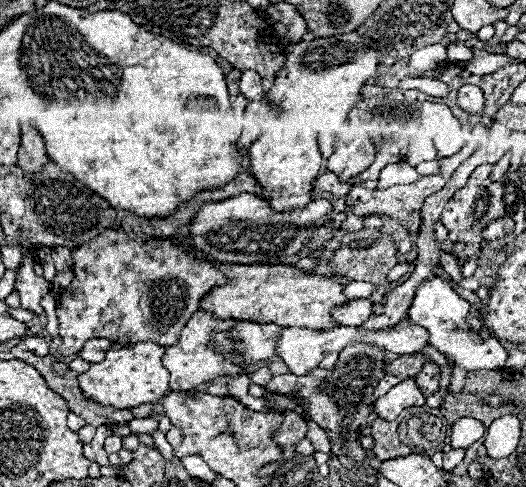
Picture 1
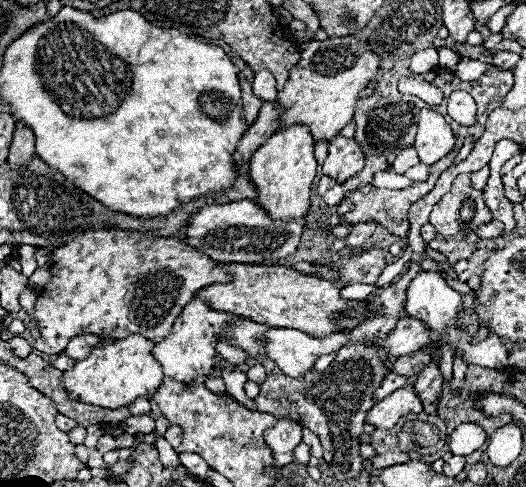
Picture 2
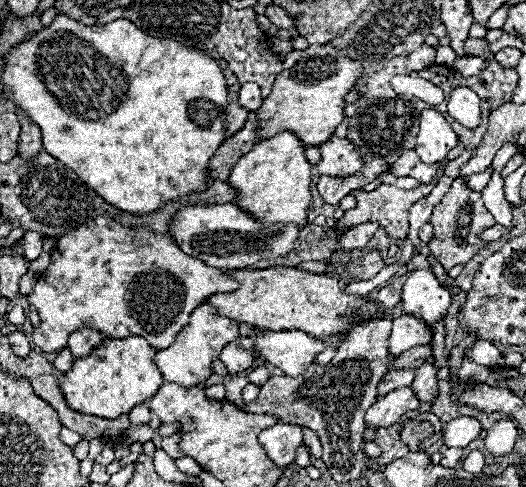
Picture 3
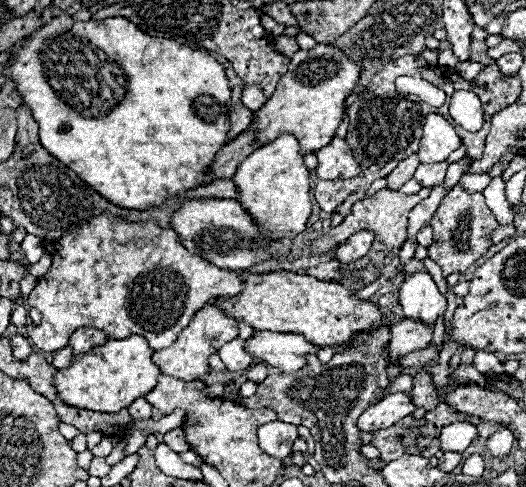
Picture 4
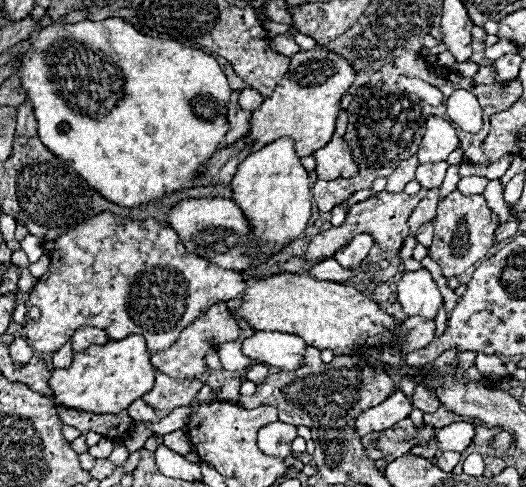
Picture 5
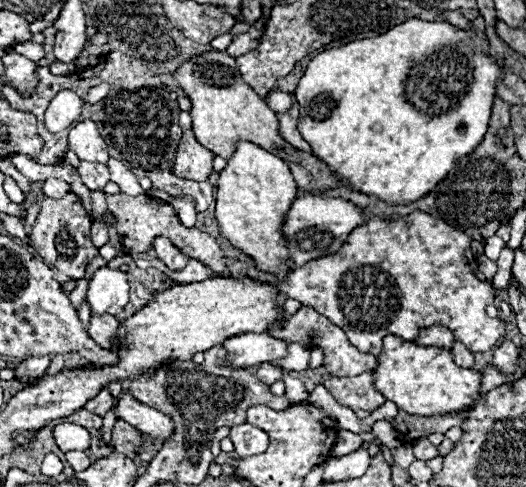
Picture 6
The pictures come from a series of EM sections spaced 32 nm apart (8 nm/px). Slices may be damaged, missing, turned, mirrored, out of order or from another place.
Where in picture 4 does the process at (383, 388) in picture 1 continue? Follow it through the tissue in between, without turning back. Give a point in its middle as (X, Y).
(403, 383)

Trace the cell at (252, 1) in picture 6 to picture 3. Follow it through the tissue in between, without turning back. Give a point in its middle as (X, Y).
(277, 15)

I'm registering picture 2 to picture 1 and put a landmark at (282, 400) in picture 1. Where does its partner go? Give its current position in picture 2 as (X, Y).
(277, 402)

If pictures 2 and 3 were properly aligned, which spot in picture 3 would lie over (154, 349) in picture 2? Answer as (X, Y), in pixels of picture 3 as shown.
(158, 354)

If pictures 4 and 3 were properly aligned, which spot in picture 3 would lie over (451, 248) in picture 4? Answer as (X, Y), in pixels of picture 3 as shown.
(451, 245)

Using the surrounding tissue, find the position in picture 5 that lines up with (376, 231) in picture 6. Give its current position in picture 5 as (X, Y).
(149, 231)

